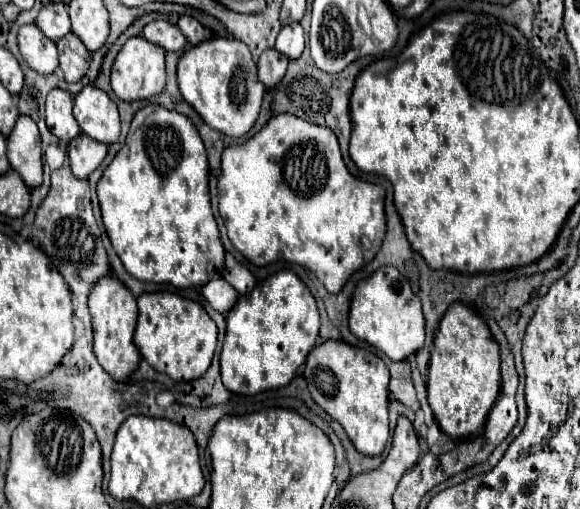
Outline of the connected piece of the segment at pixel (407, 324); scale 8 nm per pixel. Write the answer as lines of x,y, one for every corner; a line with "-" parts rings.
385,266
357,284
351,300
349,328
359,340
375,346
395,362
419,352
425,342
425,318
419,298
411,292
407,278
393,266

